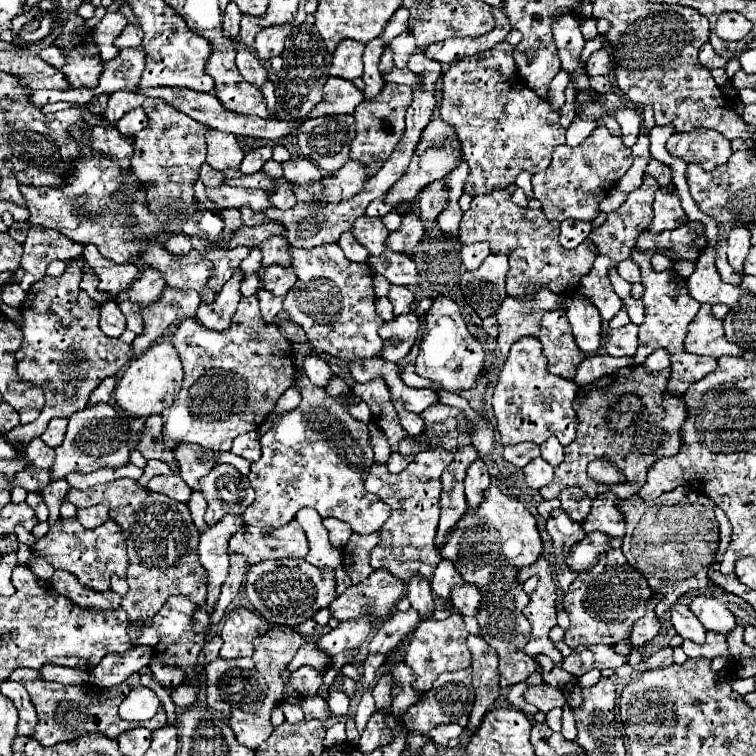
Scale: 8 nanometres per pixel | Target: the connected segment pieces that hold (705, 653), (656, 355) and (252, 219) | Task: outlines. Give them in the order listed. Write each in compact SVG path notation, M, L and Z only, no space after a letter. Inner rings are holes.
M712 631L706 633L706 643L704 645L696 645L696 643L692 643L692 641L686 639L682 643L682 649L684 649L684 653L688 657L704 657L704 659L722 657L722 659L726 659L726 667L734 665L734 661L730 659L730 653L728 653L726 637L718 635L718 633L712 633Z
M656 349L652 355L648 355L648 357L644 359L642 367L648 369L648 371L662 371L662 369L668 369L668 367L670 367L670 361L668 361L668 359L670 359L670 357L668 357L666 349Z
M242 207L240 213L242 213L244 225L262 225L262 223L268 223L268 221L270 221L270 219L264 217L262 213L254 213L254 211L250 211L248 207Z

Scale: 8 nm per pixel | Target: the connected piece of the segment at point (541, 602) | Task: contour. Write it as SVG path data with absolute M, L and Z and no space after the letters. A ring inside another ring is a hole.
M540 557L534 565L518 569L518 577L524 583L528 577L538 575L538 587L530 593L530 603L524 609L524 615L532 623L532 637L546 637L556 625L556 587L552 583L552 571L548 561Z

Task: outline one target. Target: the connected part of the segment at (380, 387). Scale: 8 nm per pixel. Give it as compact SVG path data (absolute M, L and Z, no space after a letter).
M372 379L368 383L356 383L352 387L352 391L368 403L370 411L372 411L372 421L376 423L376 427L380 427L384 431L384 435L388 437L388 443L392 447L392 453L396 453L398 441L402 437L406 437L404 429L398 423L398 413L390 401L390 391L384 385L382 379Z

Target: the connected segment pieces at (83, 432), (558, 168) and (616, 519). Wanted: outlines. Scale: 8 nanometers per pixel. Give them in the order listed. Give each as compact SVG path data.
M98 403L88 409L82 409L74 413L68 421L68 431L60 447L56 447L56 459L50 467L52 479L50 483L58 479L66 479L66 475L78 471L78 473L92 473L104 467L122 467L130 463L130 451L136 449L140 441L140 433L144 431L144 419L128 417L126 413L114 409L108 403Z
M596 127L592 135L578 147L560 145L554 149L548 169L532 175L534 197L542 203L542 211L548 219L566 221L594 221L600 201L608 195L612 185L630 169L632 153L620 137L608 133L606 127Z
M606 491L594 499L592 511L582 523L582 529L586 533L600 531L608 533L610 537L624 537L626 523L622 513L616 509L616 495L612 491Z

